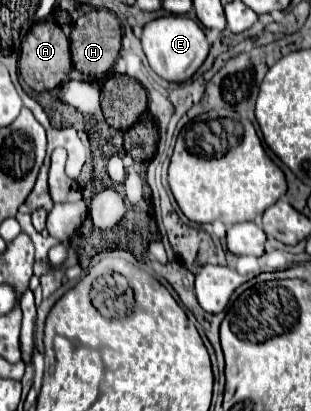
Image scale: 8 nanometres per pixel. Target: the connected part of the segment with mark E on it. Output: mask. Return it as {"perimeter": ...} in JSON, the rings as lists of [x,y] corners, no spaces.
{"perimeter":[[[164,16],[148,22],[142,32],[142,48],[150,68],[168,82],[186,82],[204,64],[210,44],[202,28],[186,16]]]}

